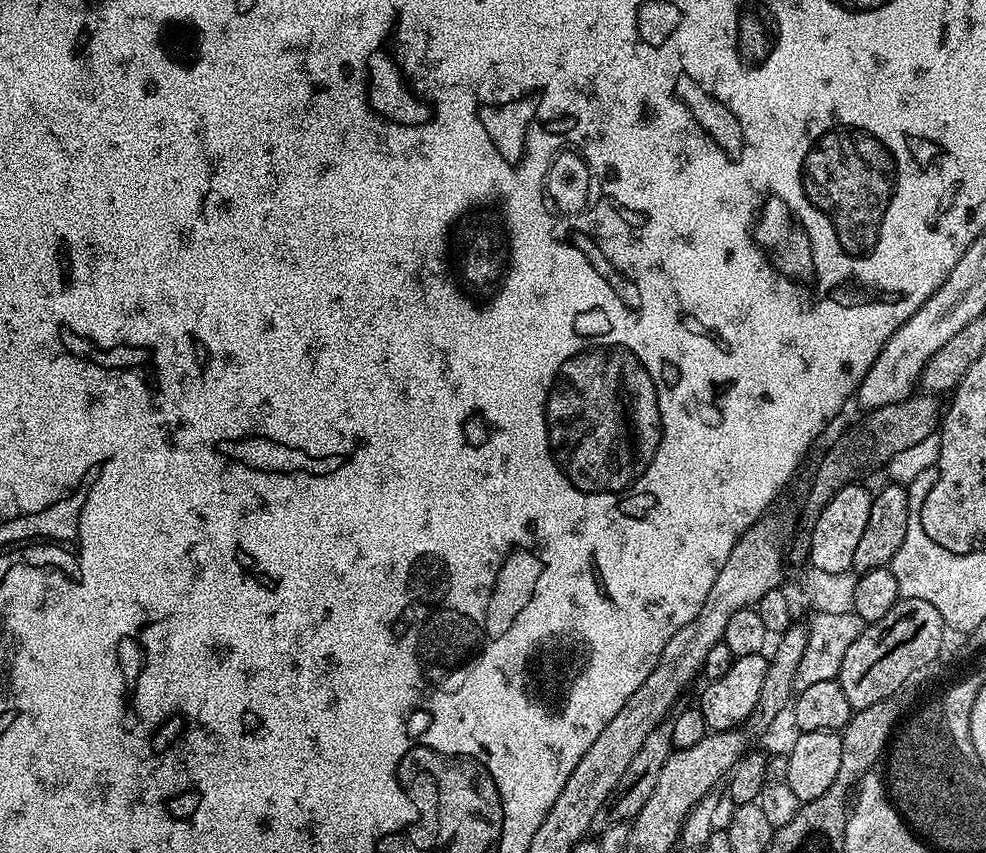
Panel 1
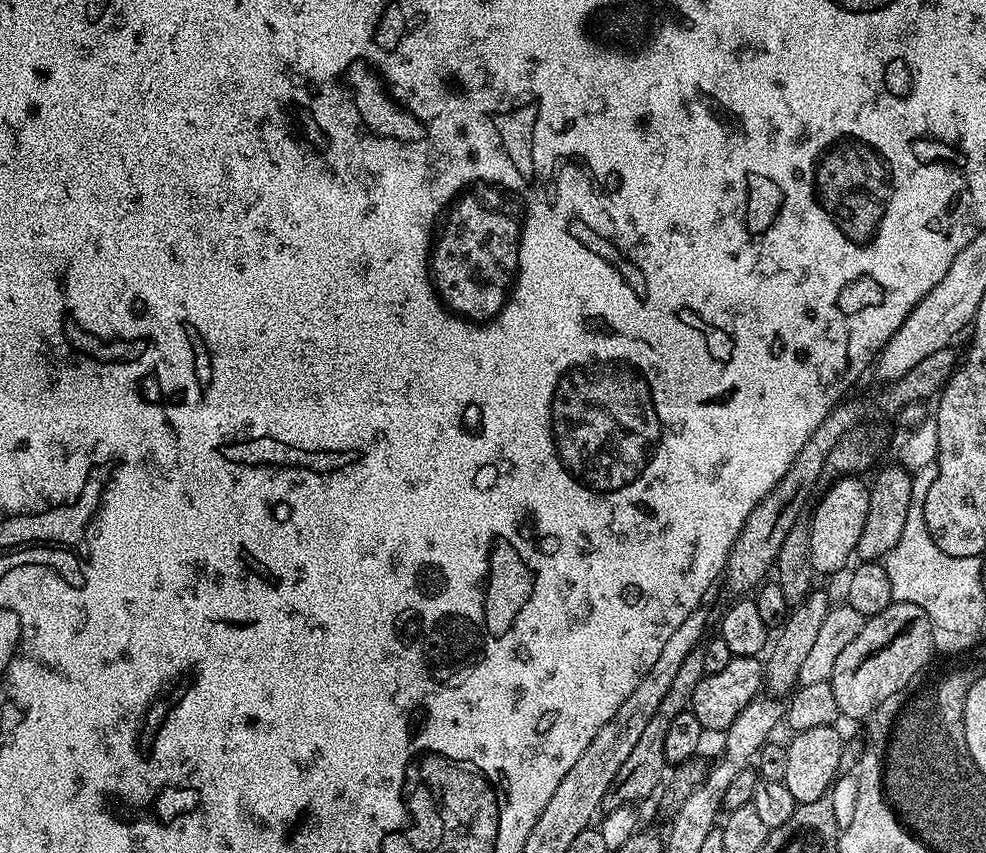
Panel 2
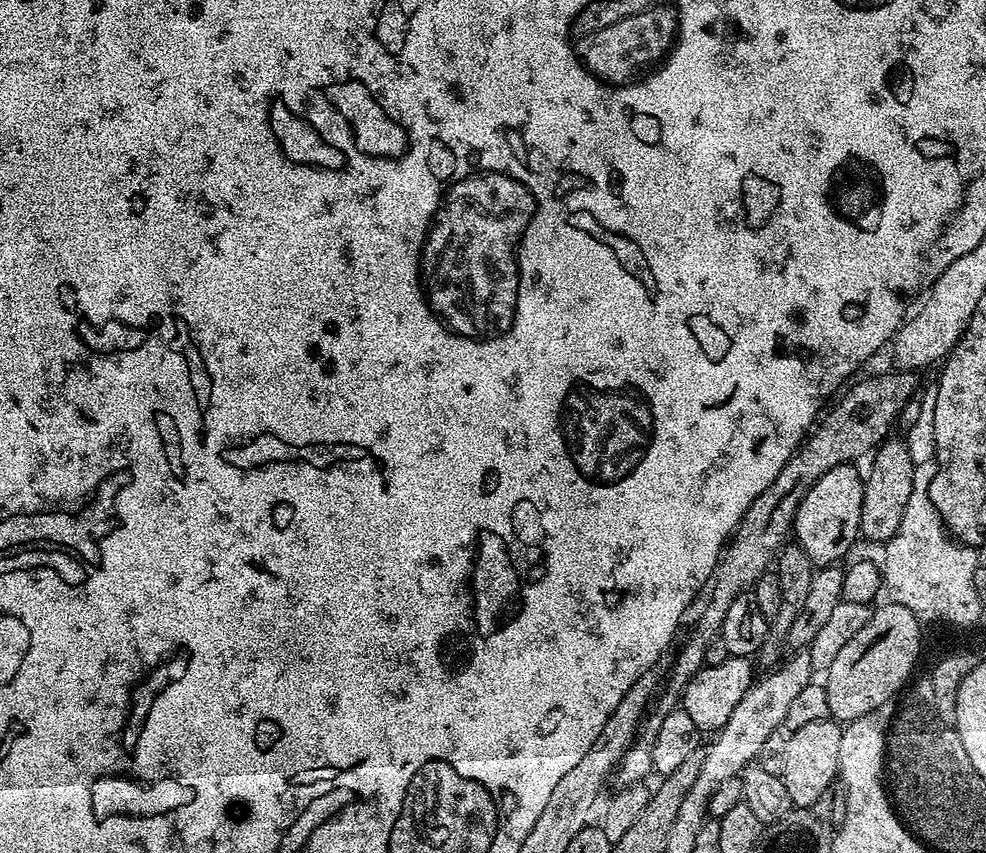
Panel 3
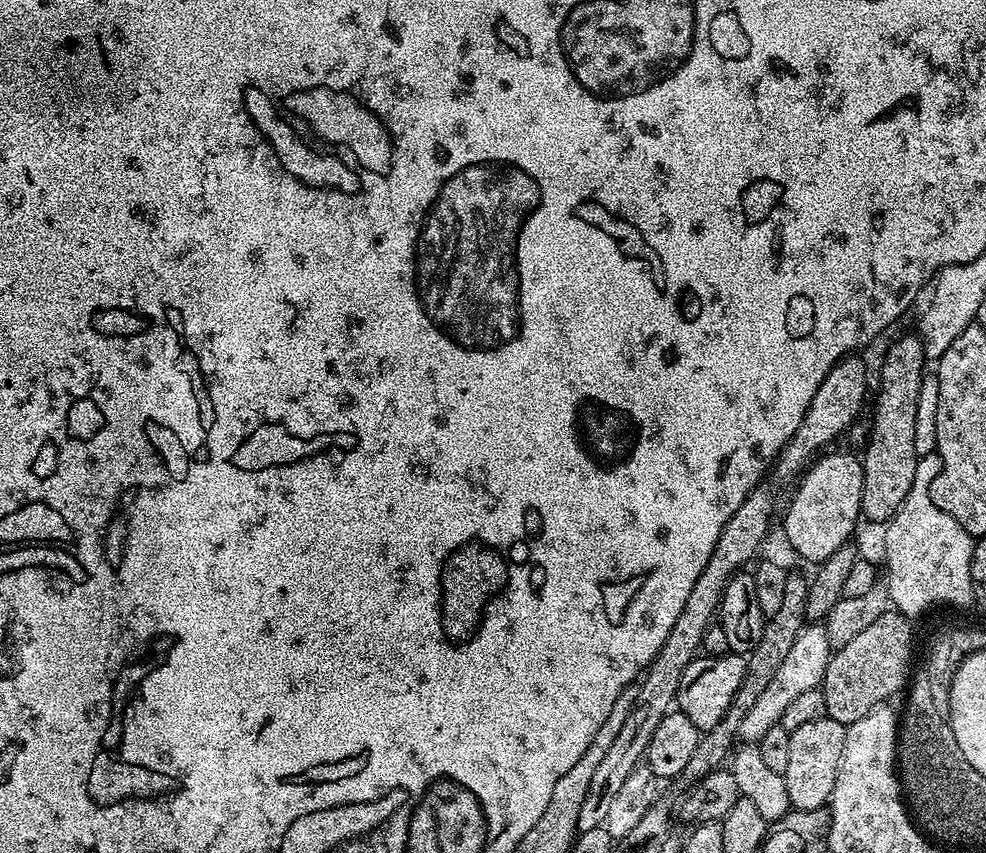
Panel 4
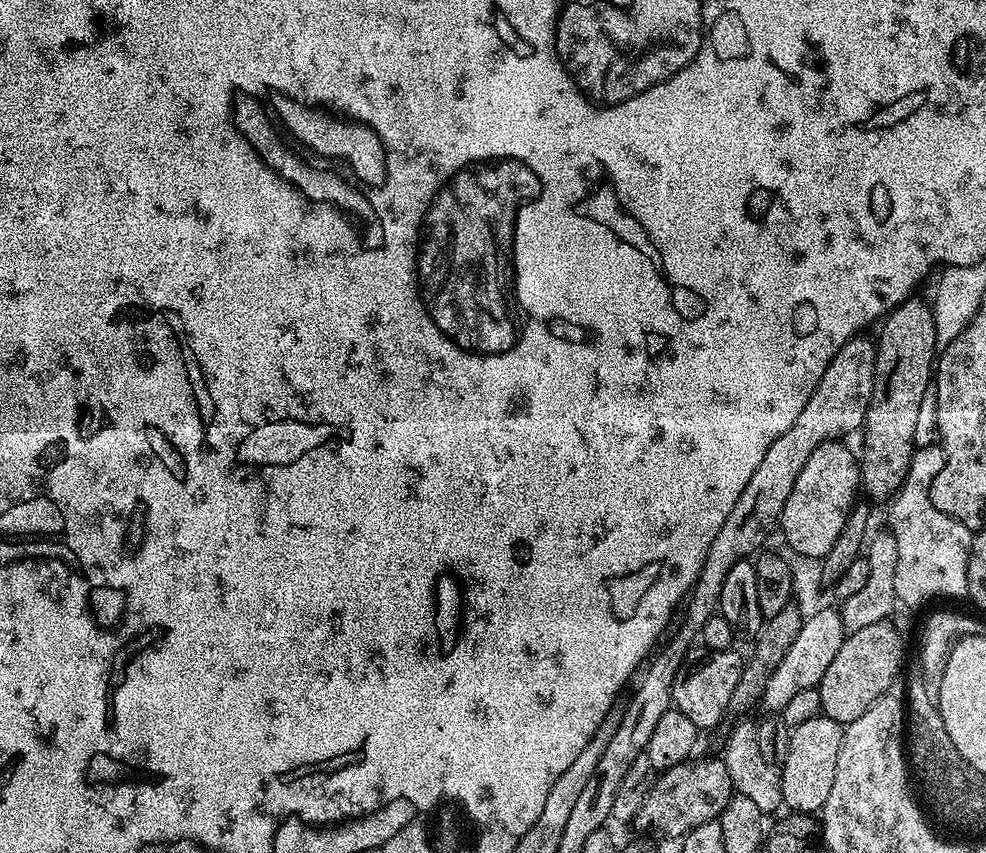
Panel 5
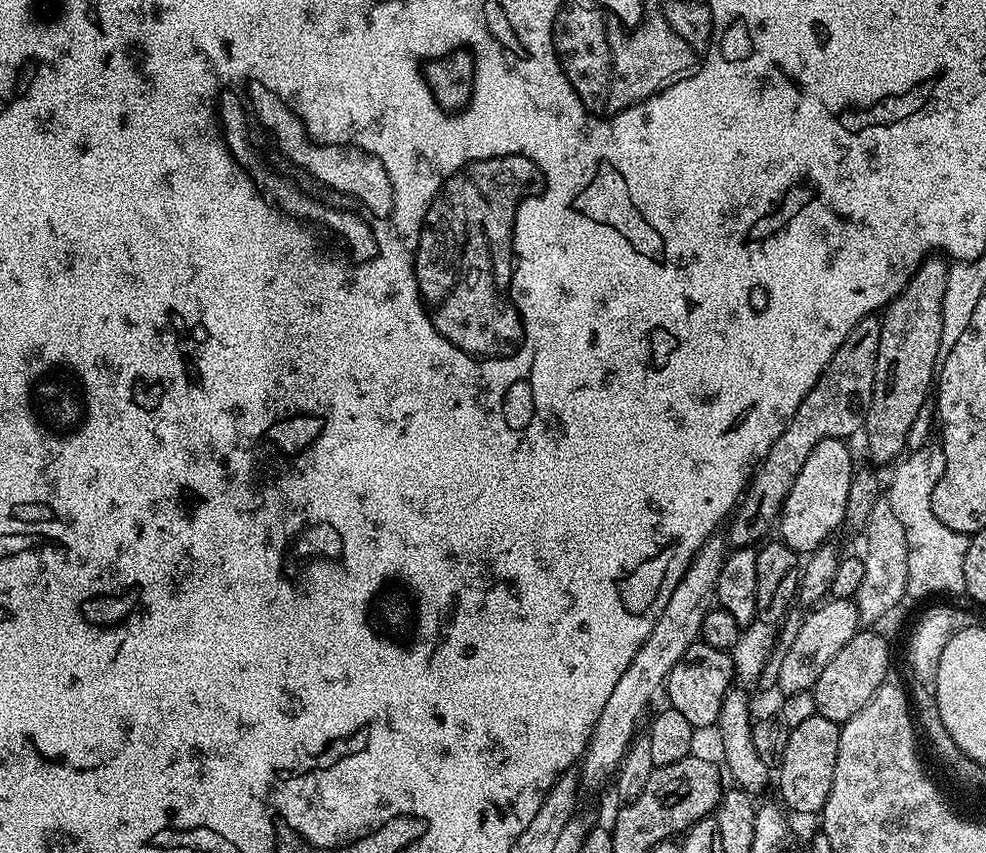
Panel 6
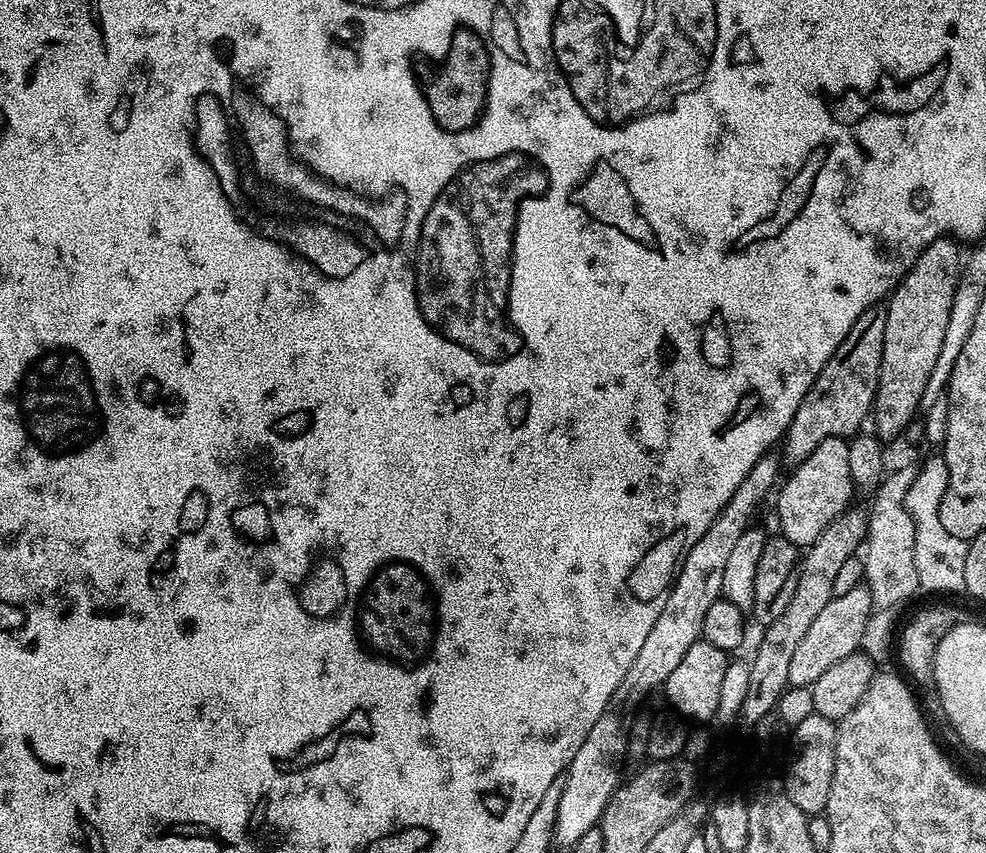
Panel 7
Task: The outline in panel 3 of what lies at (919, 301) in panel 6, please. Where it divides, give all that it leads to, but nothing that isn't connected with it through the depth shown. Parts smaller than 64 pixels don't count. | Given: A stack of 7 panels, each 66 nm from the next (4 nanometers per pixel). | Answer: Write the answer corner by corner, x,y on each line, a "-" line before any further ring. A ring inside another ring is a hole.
889,438
875,449
872,465
864,476
864,497
862,498
861,537
866,541
886,542
902,526
902,514
906,514
906,502
910,502
910,490
914,490
916,463
910,458
910,450
903,439

